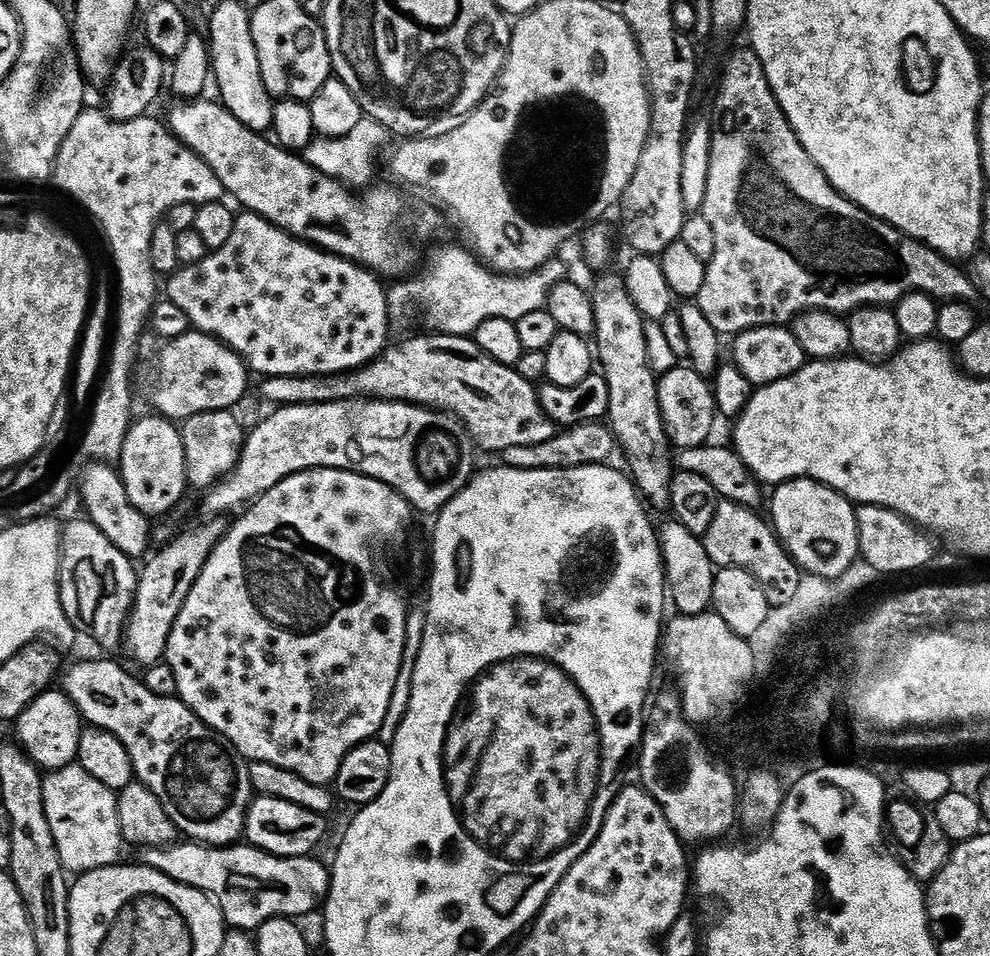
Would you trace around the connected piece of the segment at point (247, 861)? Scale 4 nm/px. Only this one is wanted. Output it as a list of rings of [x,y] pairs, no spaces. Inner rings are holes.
[[[208,842],[180,843],[143,849],[143,867],[158,870],[171,880],[211,896],[229,929],[255,930],[279,916],[308,916],[328,899],[328,888],[332,885],[329,865],[312,856],[275,856],[244,842],[224,846],[228,848],[216,848],[220,846]]]

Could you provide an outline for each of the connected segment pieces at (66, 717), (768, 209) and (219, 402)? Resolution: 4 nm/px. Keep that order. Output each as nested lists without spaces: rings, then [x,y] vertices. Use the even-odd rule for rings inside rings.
[[[49,690],[29,704],[27,710],[15,721],[14,728],[20,737],[18,743],[28,753],[32,763],[41,770],[67,768],[77,763],[80,755],[82,717],[72,705],[72,699],[63,690]]]
[[[712,148],[710,158],[710,182],[706,186],[706,198],[702,214],[712,226],[714,226],[714,236],[716,238],[716,249],[712,259],[707,261],[706,282],[702,286],[698,303],[700,309],[710,318],[710,326],[720,333],[721,337],[739,337],[740,333],[748,332],[752,328],[775,328],[777,326],[788,326],[795,321],[796,317],[803,316],[805,312],[830,312],[833,314],[851,314],[859,308],[878,308],[881,306],[895,306],[900,303],[903,296],[909,296],[911,292],[926,292],[937,302],[968,302],[968,287],[974,283],[971,275],[967,276],[963,272],[963,267],[957,266],[953,261],[944,259],[940,253],[921,244],[919,240],[913,240],[911,236],[904,235],[903,232],[896,231],[895,228],[880,222],[873,222],[874,218],[866,210],[862,210],[852,200],[842,195],[832,183],[824,177],[824,171],[814,163],[810,154],[806,150],[792,148],[786,156],[786,176],[778,176],[776,166],[770,164],[770,158],[754,150],[752,158],[746,162],[746,176],[740,176],[742,166],[734,166],[732,170],[720,170],[720,152],[718,148]]]
[[[189,330],[183,336],[167,341],[160,352],[160,377],[152,384],[152,404],[159,415],[173,421],[183,422],[203,412],[232,410],[248,396],[250,369],[244,359],[227,344],[204,332]]]

